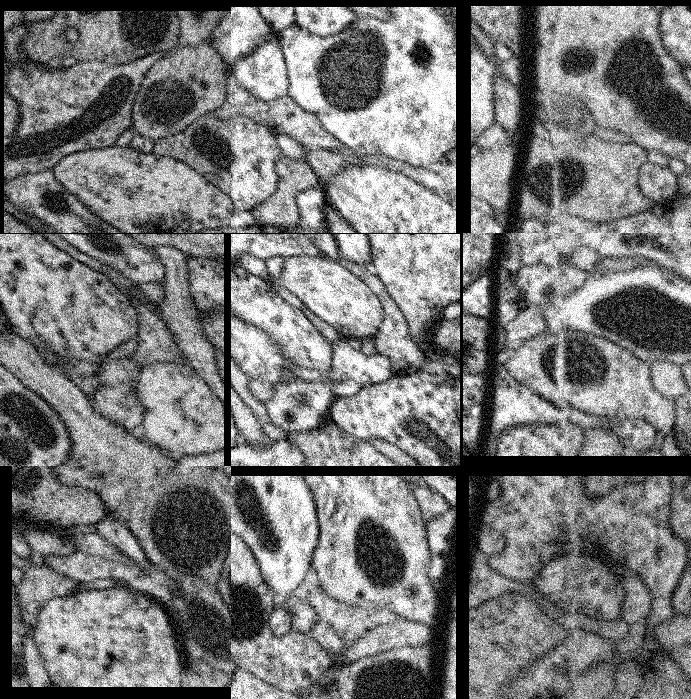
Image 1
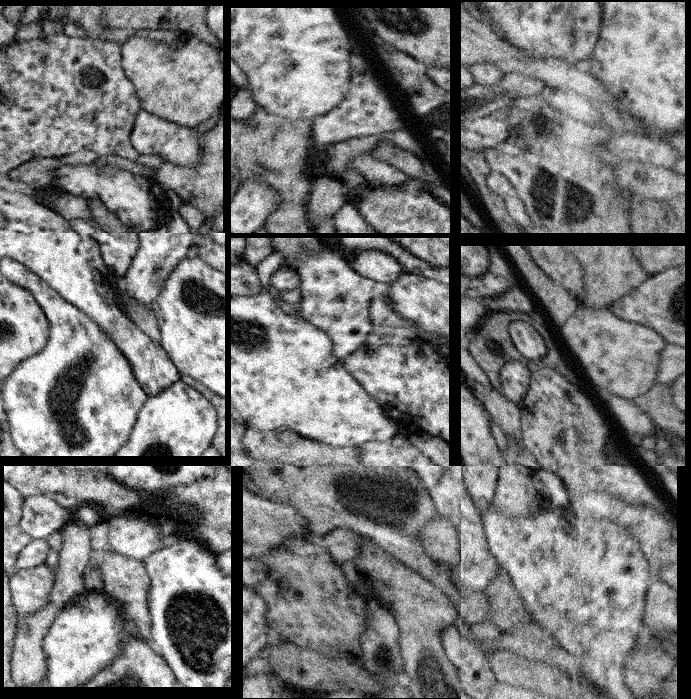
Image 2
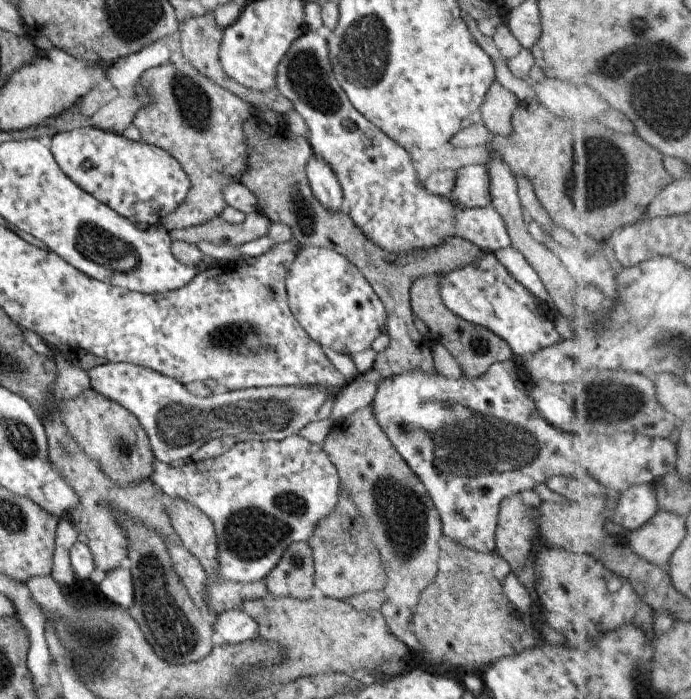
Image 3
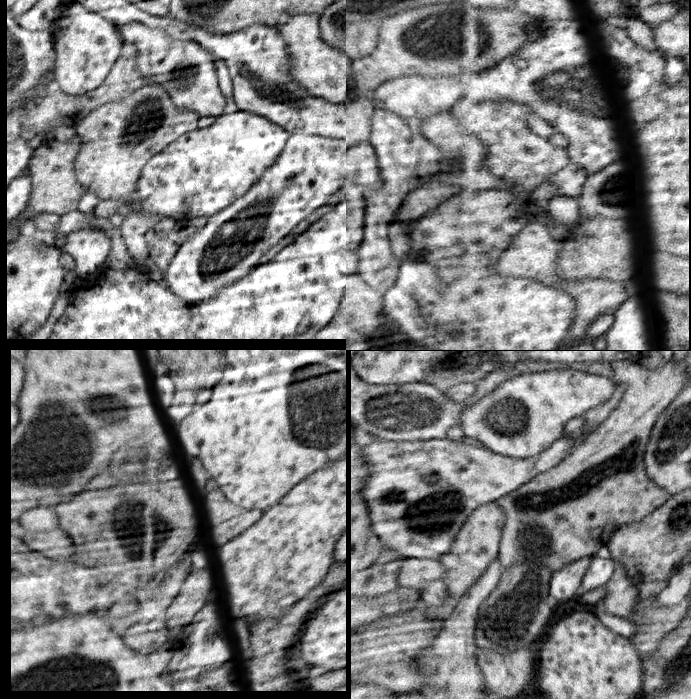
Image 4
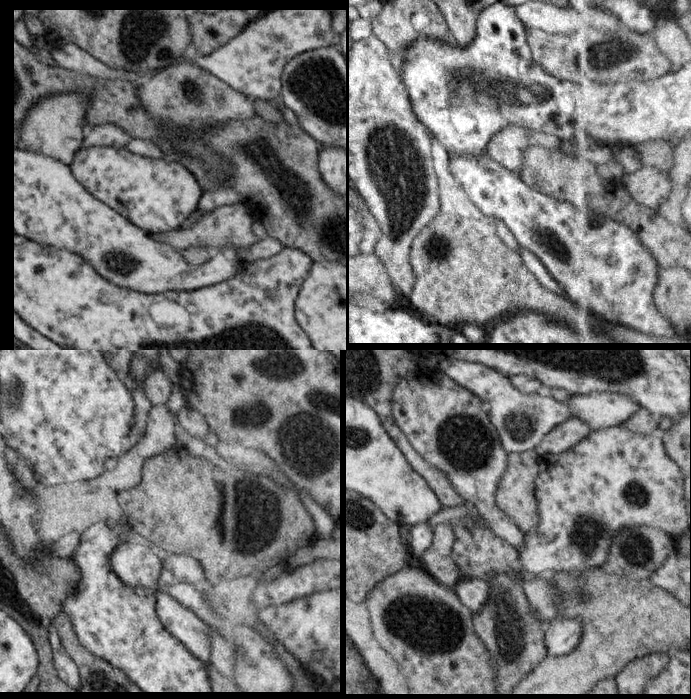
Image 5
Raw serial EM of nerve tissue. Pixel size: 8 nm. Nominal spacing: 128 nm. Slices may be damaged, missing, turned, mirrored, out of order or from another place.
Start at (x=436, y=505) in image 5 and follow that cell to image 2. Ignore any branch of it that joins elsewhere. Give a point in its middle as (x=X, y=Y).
(x=72, y=412)

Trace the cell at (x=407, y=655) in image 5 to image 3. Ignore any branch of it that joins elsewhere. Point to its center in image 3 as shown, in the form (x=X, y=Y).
(x=111, y=657)

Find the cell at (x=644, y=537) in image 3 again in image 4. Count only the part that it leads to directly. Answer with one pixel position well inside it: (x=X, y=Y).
(x=357, y=164)

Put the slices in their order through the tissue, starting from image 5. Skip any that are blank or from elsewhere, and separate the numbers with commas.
5, 3, 4, 1, 2

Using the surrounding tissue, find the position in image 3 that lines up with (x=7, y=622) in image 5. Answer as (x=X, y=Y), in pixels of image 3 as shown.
(x=359, y=280)

